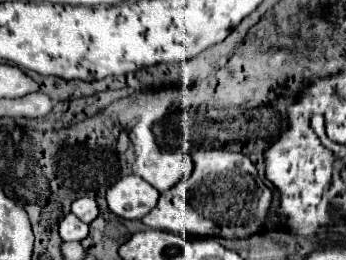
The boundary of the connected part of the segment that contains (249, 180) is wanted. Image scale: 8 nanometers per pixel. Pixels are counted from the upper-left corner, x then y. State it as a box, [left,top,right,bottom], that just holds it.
[141,149,271,239]

